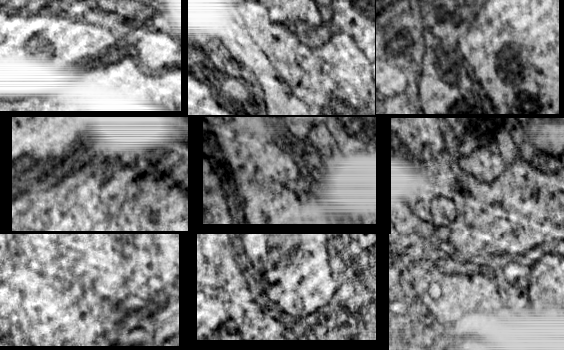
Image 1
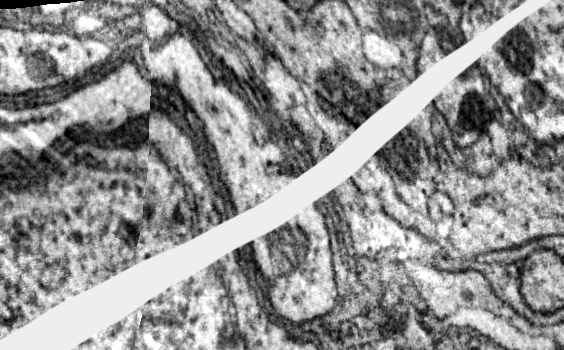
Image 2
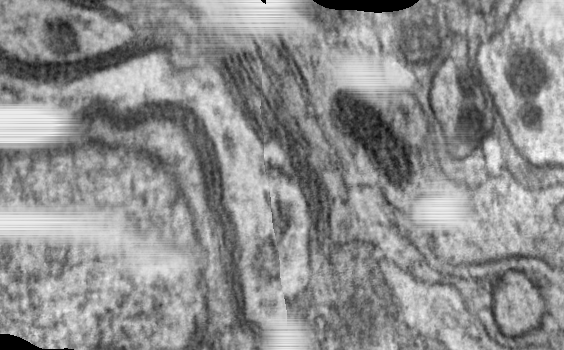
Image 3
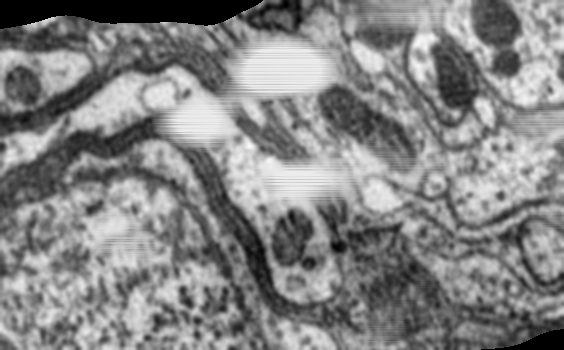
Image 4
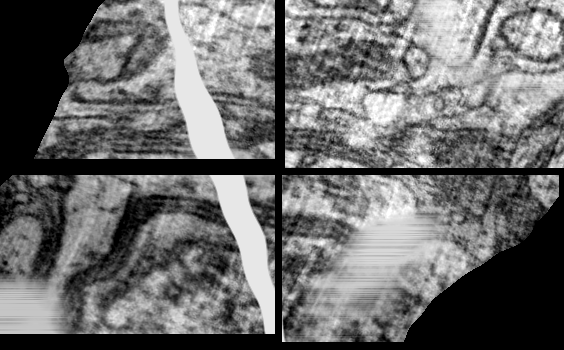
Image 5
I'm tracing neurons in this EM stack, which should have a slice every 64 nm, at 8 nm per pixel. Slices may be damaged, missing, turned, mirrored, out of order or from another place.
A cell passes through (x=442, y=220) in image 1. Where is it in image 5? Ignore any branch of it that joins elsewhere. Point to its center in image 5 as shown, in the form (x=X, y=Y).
(x=416, y=60)

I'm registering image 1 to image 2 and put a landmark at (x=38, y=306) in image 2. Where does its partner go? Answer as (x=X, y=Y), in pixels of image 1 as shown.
(x=42, y=304)

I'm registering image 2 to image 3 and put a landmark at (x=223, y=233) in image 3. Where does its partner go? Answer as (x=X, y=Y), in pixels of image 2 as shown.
(x=224, y=203)

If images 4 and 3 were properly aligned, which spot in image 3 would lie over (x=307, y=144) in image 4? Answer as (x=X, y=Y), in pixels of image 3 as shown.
(x=313, y=137)

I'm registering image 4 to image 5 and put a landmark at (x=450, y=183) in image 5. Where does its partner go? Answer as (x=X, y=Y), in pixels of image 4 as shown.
(x=379, y=299)

